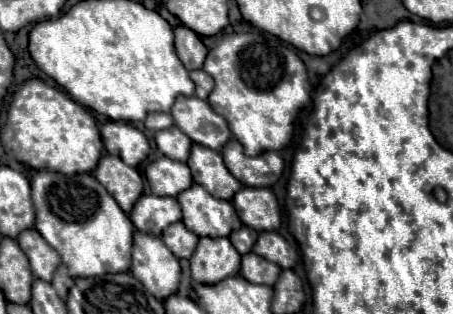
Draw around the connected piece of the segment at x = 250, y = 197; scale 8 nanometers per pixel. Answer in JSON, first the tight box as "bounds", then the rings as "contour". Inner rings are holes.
{"bounds":[231,187,281,231],"contour":[[[243,187],[231,201],[245,227],[255,231],[277,231],[281,225],[279,203],[271,189]]]}

